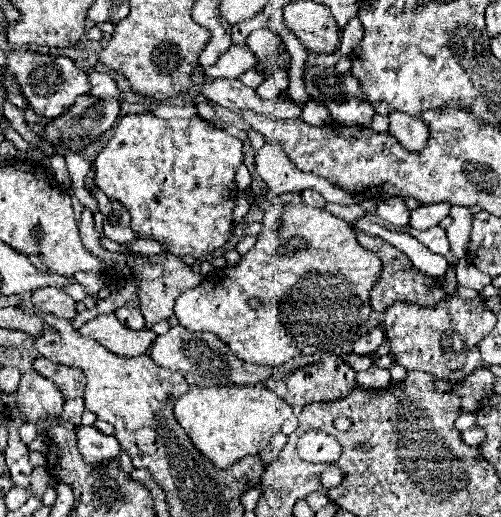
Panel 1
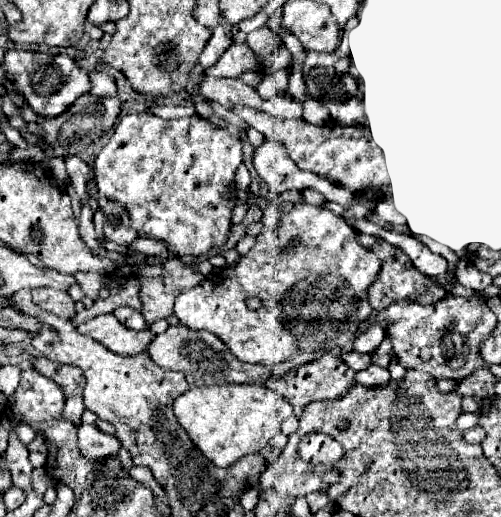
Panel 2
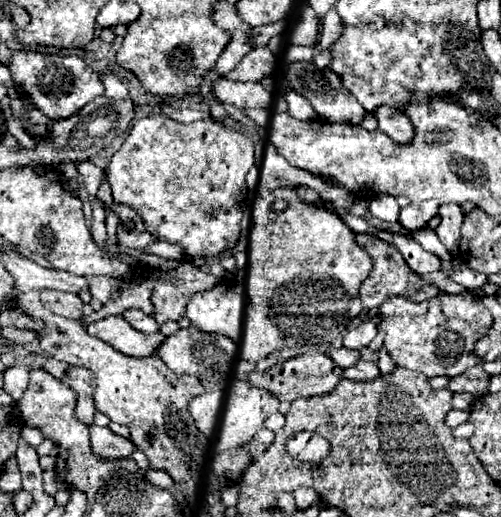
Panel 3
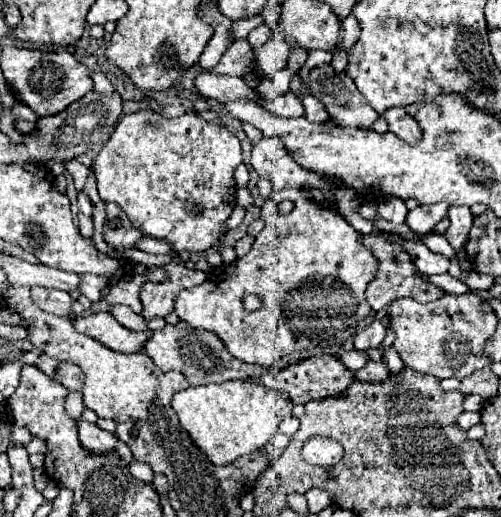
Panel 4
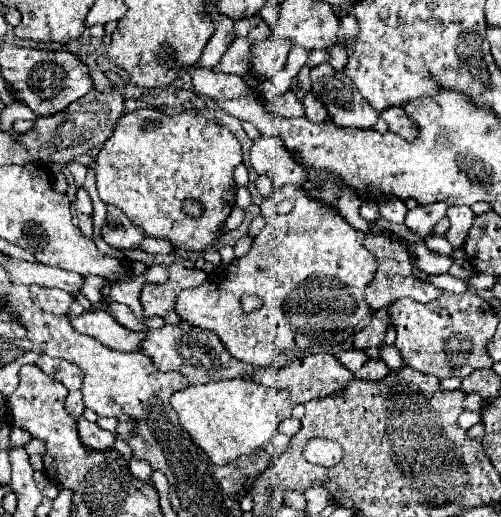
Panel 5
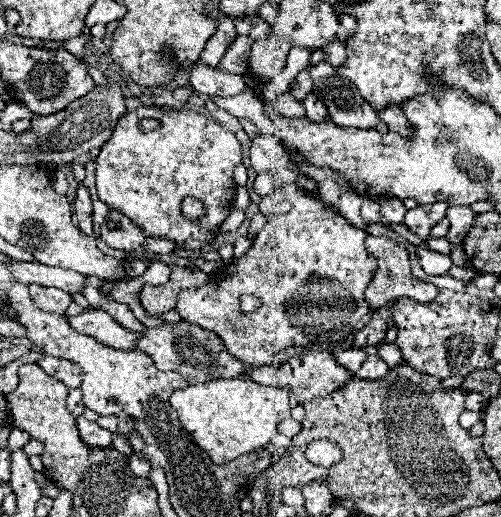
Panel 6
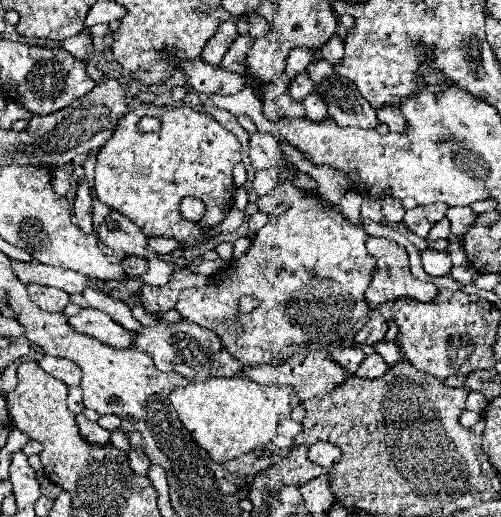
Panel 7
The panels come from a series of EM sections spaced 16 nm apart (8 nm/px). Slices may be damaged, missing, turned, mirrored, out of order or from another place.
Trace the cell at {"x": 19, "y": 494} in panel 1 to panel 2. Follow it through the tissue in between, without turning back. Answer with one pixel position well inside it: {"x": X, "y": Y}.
{"x": 13, "y": 499}

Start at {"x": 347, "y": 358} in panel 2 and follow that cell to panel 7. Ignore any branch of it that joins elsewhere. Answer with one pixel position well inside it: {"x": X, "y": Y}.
{"x": 349, "y": 358}

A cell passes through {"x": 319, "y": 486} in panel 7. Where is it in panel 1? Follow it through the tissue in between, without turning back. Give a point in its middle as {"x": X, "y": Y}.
{"x": 318, "y": 501}

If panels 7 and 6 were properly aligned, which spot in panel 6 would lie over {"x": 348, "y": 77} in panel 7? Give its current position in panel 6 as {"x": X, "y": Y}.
{"x": 348, "y": 77}

